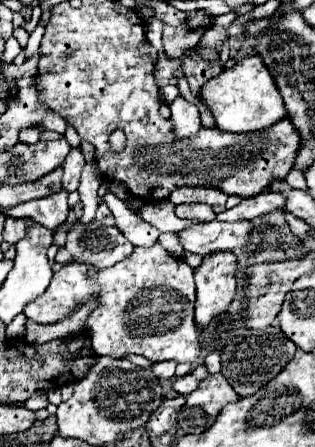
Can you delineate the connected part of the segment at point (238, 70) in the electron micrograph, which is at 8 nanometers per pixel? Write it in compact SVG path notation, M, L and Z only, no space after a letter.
M259 54L239 60L233 68L223 70L219 76L207 82L201 90L201 98L211 110L217 128L225 132L257 132L287 116L287 108L279 96L279 90L275 88L275 80L271 72L267 72L267 66L263 66L263 60L259 60Z

